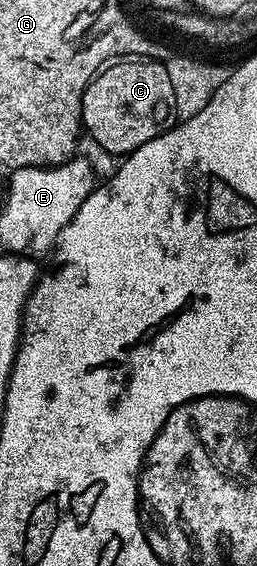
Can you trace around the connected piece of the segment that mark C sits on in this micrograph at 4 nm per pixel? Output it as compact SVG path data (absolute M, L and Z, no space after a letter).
M120 59L100 70L86 88L80 104L80 119L83 128L108 153L127 155L134 152L142 143L150 143L158 135L171 129L177 120L174 90L164 61L147 59Z

